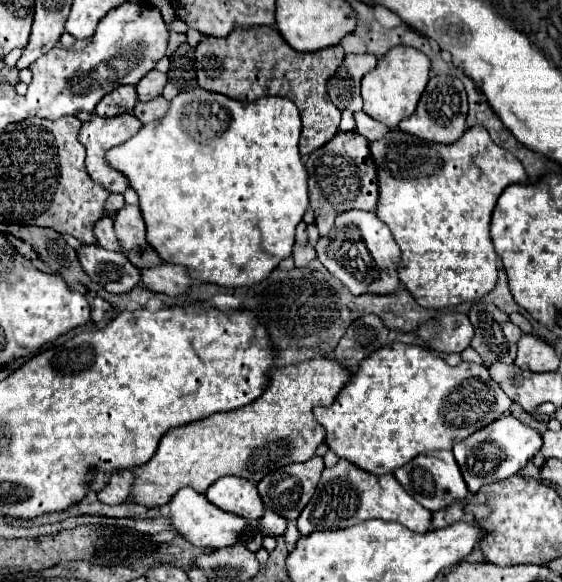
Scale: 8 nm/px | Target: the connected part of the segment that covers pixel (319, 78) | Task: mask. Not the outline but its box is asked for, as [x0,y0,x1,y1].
[195,26,343,154]

